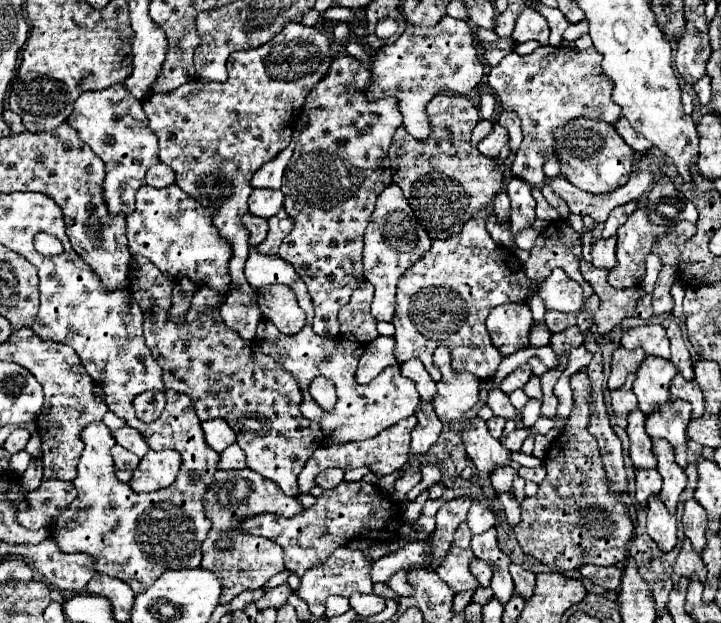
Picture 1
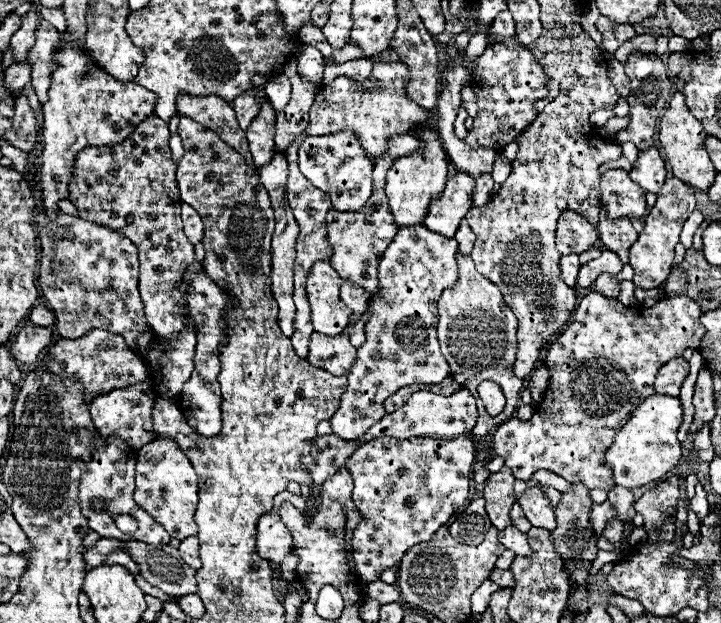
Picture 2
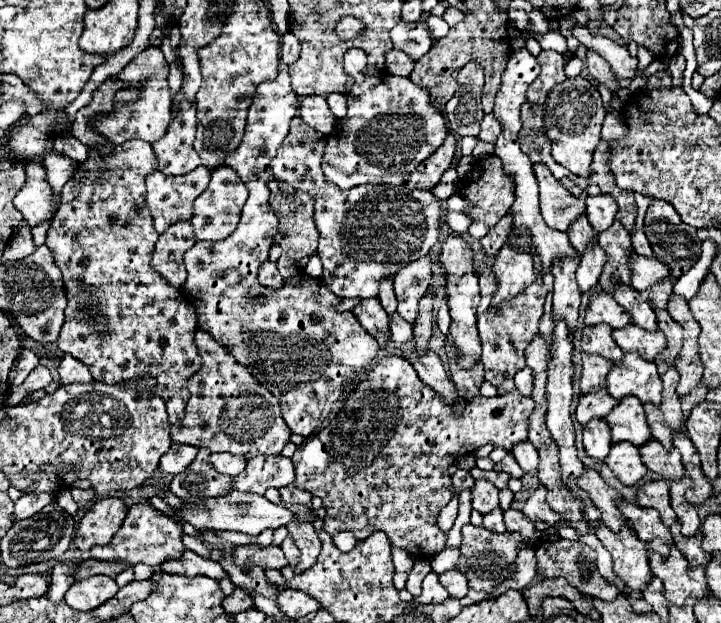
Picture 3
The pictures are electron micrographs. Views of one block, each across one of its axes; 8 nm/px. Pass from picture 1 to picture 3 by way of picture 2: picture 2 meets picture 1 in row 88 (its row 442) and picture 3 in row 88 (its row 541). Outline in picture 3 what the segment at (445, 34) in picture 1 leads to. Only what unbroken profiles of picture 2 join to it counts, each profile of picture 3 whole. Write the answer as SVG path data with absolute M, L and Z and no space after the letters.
M388 72L380 76L360 74L346 98L348 114L328 134L322 158L326 180L342 190L360 184L402 184L406 174L434 154L448 134L428 88L420 88L410 78Z

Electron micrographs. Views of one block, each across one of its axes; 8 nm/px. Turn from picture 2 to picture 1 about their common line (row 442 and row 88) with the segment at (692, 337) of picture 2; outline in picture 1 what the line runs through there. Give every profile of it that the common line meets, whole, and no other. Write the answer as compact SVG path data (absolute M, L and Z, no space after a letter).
M540 46L526 56L510 52L500 60L498 66L490 68L488 84L498 94L502 108L516 112L522 122L524 140L512 166L514 176L526 180L531 186L540 186L545 182L542 154L554 156L552 130L556 126L580 116L604 120L608 124L614 124L620 118L620 106L616 106L610 98L612 84L602 72L600 62L602 56L594 48L576 50Z

